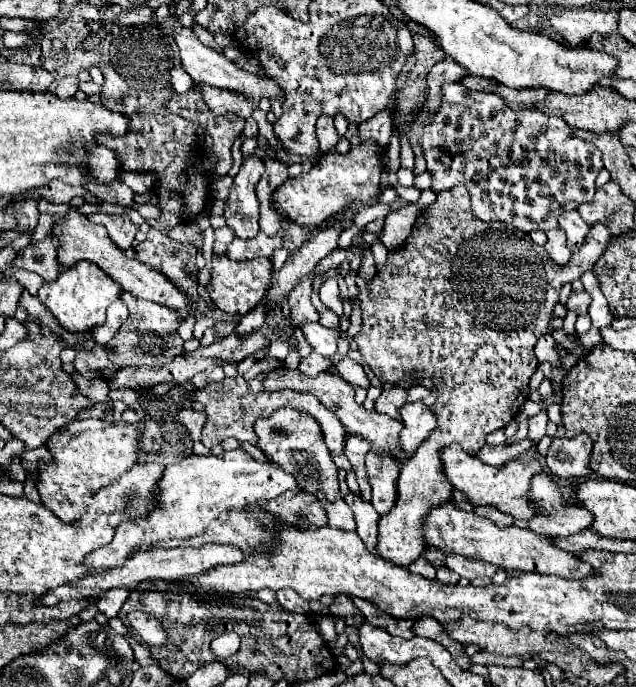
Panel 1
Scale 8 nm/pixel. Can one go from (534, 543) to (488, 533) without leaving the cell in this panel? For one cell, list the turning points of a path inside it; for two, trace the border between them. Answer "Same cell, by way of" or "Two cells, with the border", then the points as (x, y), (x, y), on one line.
Same cell, by way of (511, 537)

